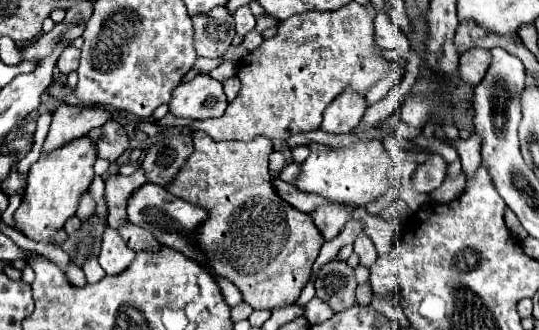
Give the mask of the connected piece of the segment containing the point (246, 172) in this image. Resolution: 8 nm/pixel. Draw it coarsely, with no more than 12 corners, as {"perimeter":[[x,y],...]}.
{"perimeter":[[267,137],[213,141],[165,185],[253,309],[295,303],[325,243],[273,187]]}

